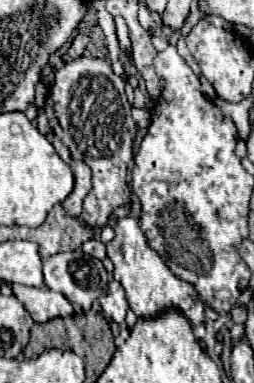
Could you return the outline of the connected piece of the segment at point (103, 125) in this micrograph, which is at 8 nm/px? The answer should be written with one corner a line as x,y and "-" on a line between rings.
79,57
65,67
61,67
55,73
55,83
45,99
45,113
49,117
49,127
55,131
55,135
69,147
73,159
85,161
93,171
93,189
83,201
83,213
81,221
89,227
105,227
109,221
109,215
125,205
131,199
131,191
127,185
127,163
133,159
133,139
137,125
131,119
131,105
125,95
125,77
115,75
111,69
111,63
97,57

